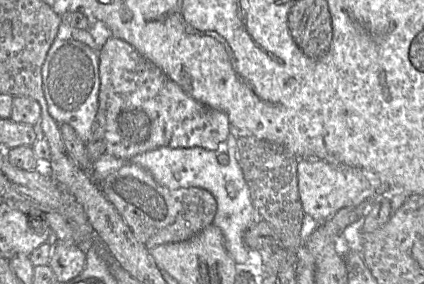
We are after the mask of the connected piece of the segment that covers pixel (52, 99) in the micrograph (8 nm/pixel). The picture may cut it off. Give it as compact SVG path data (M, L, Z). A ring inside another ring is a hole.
M56 38L47 52L41 74L49 114L58 124L69 124L87 143L99 104L99 54L80 41Z

